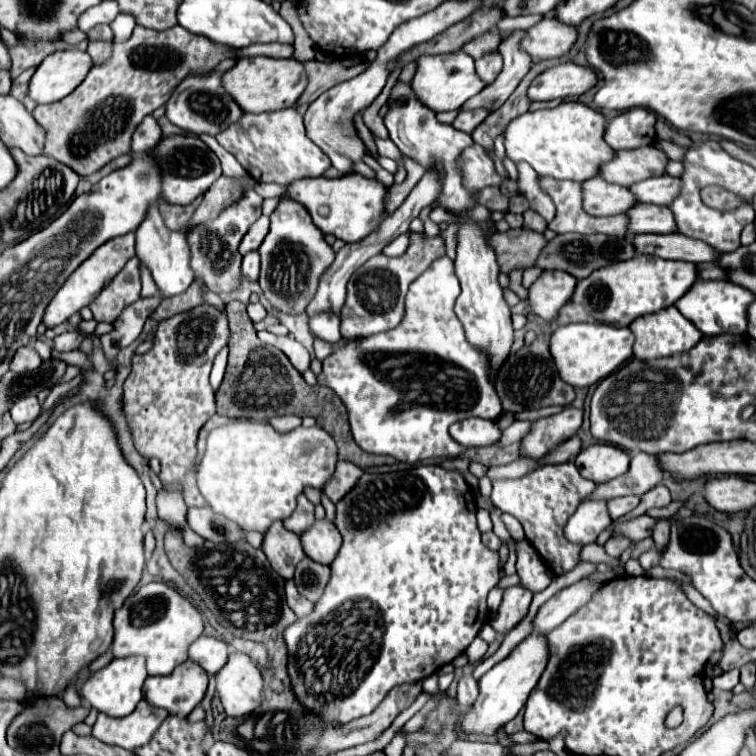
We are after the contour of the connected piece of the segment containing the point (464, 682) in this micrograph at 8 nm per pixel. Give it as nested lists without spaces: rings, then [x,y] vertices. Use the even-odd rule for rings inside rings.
[[[463,675],[457,683],[457,701],[463,709],[469,709],[477,697],[477,681],[471,675]]]

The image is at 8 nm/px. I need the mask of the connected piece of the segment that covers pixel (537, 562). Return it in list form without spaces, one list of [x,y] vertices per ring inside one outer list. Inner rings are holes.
[[[515,541],[515,551],[517,551],[517,575],[521,579],[521,585],[531,589],[533,593],[543,591],[549,583],[551,577],[547,575],[547,567],[539,553],[533,549],[531,541]]]

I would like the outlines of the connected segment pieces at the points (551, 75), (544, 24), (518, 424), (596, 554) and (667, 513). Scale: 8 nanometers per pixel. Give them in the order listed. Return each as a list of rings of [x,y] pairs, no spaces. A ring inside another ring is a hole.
[[[561,63],[539,73],[529,89],[527,97],[531,101],[549,101],[549,99],[565,99],[569,95],[581,95],[591,89],[597,81],[597,75],[591,67]]]
[[[553,17],[541,19],[535,27],[527,29],[521,39],[521,49],[531,55],[531,59],[551,59],[565,55],[577,39],[575,27],[569,27]]]
[[[513,421],[503,431],[503,437],[501,437],[501,443],[499,445],[509,445],[509,443],[515,443],[515,441],[521,441],[531,431],[531,425],[533,423],[527,423],[527,421]]]
[[[591,543],[591,545],[583,547],[583,549],[581,549],[581,555],[579,555],[579,559],[581,559],[581,563],[585,563],[585,561],[591,561],[591,563],[609,564],[613,567],[617,575],[625,575],[625,570],[623,568],[617,567],[619,560],[607,556],[601,545],[595,545],[595,543]]]
[[[672,501],[669,506],[665,508],[651,508],[646,512],[647,515],[659,518],[659,517],[672,517],[678,514],[679,510],[685,506],[684,502]]]

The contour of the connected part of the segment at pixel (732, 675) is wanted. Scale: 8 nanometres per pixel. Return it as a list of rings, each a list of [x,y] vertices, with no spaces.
[[[731,669],[731,671],[723,673],[721,677],[715,677],[713,679],[713,685],[717,689],[727,689],[727,691],[731,691],[737,683],[739,683],[739,669]]]

